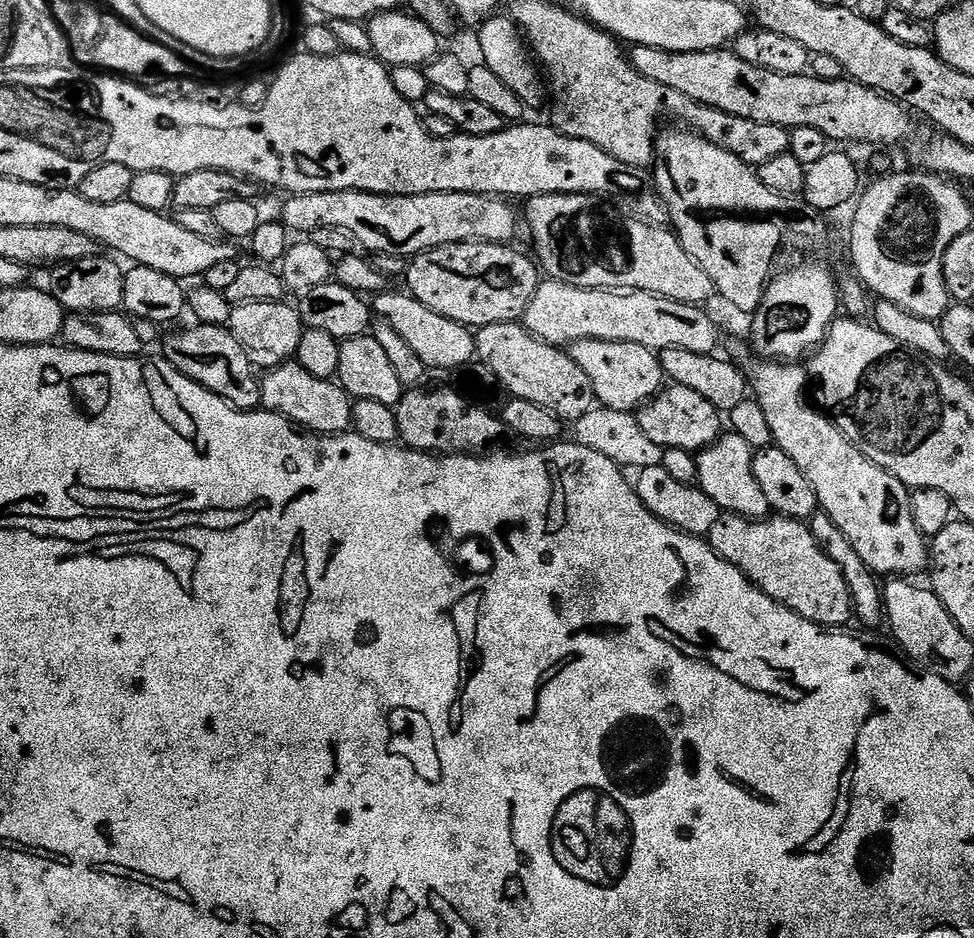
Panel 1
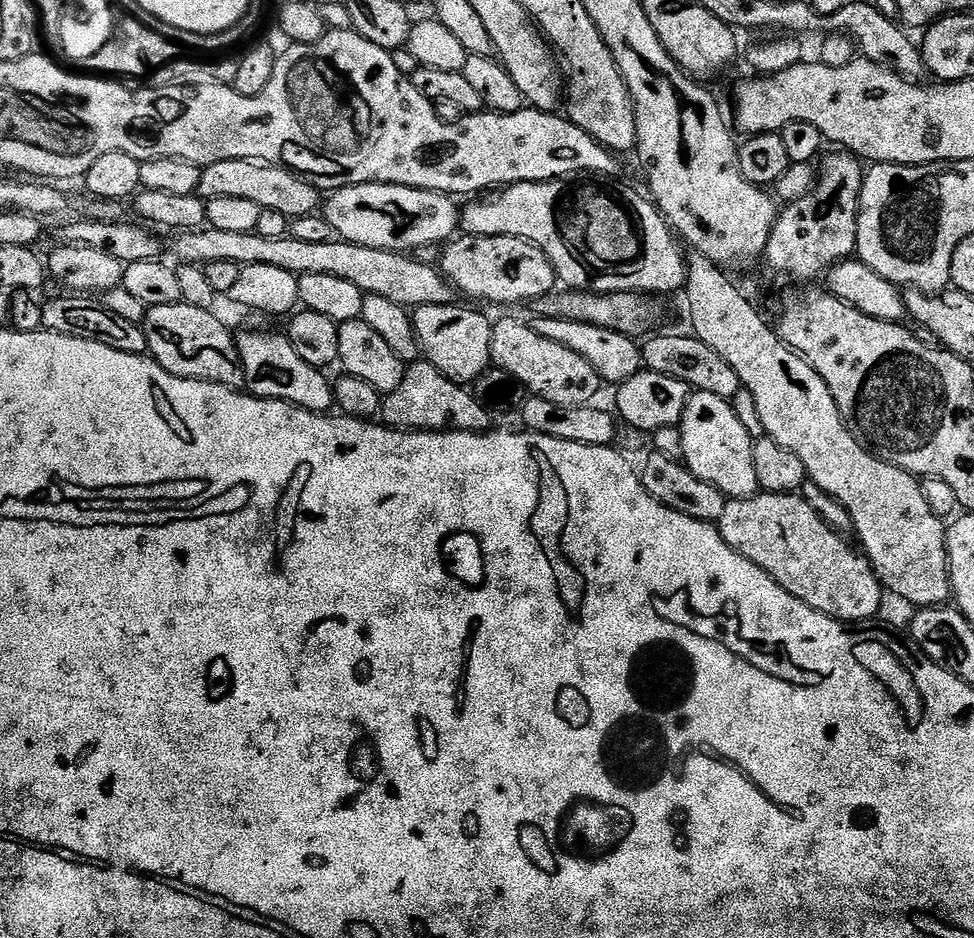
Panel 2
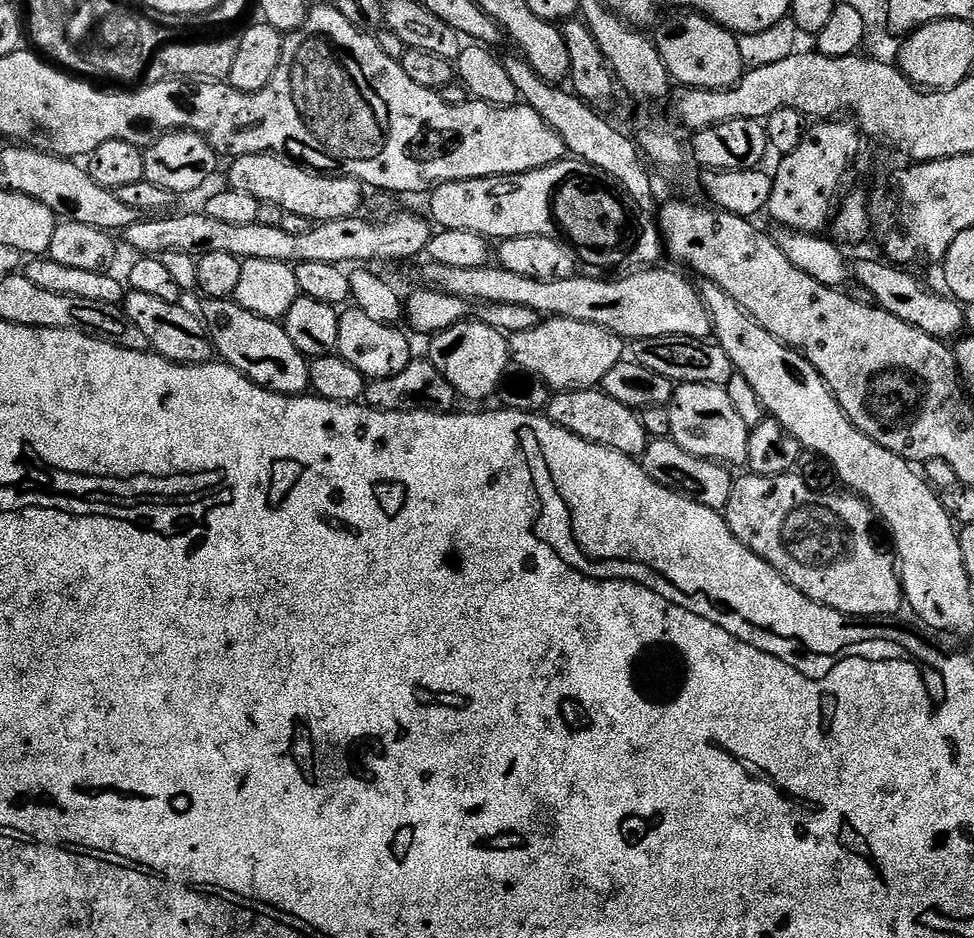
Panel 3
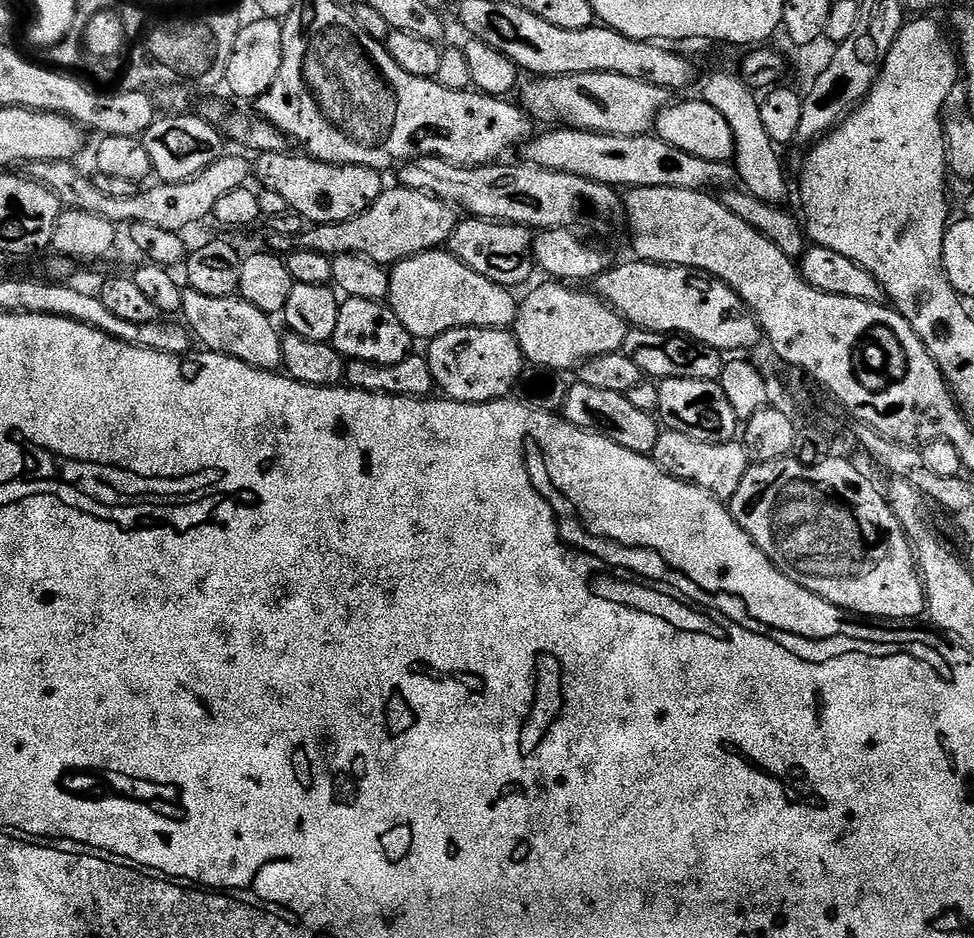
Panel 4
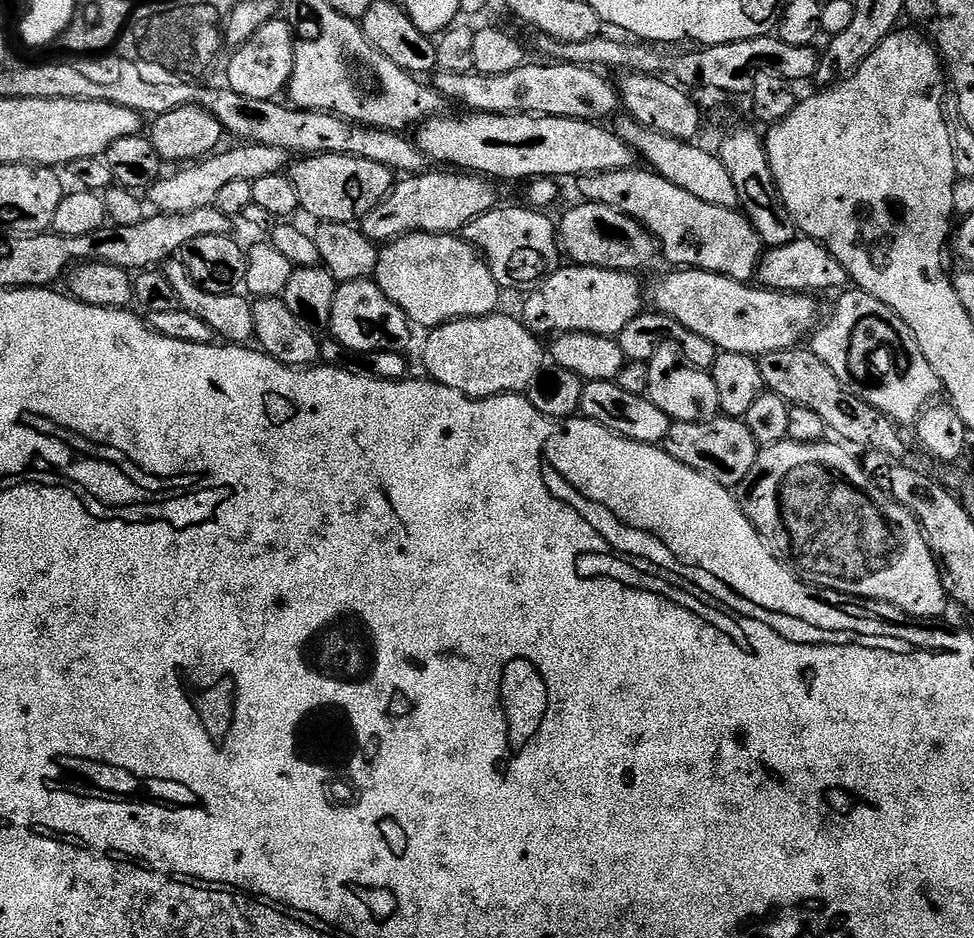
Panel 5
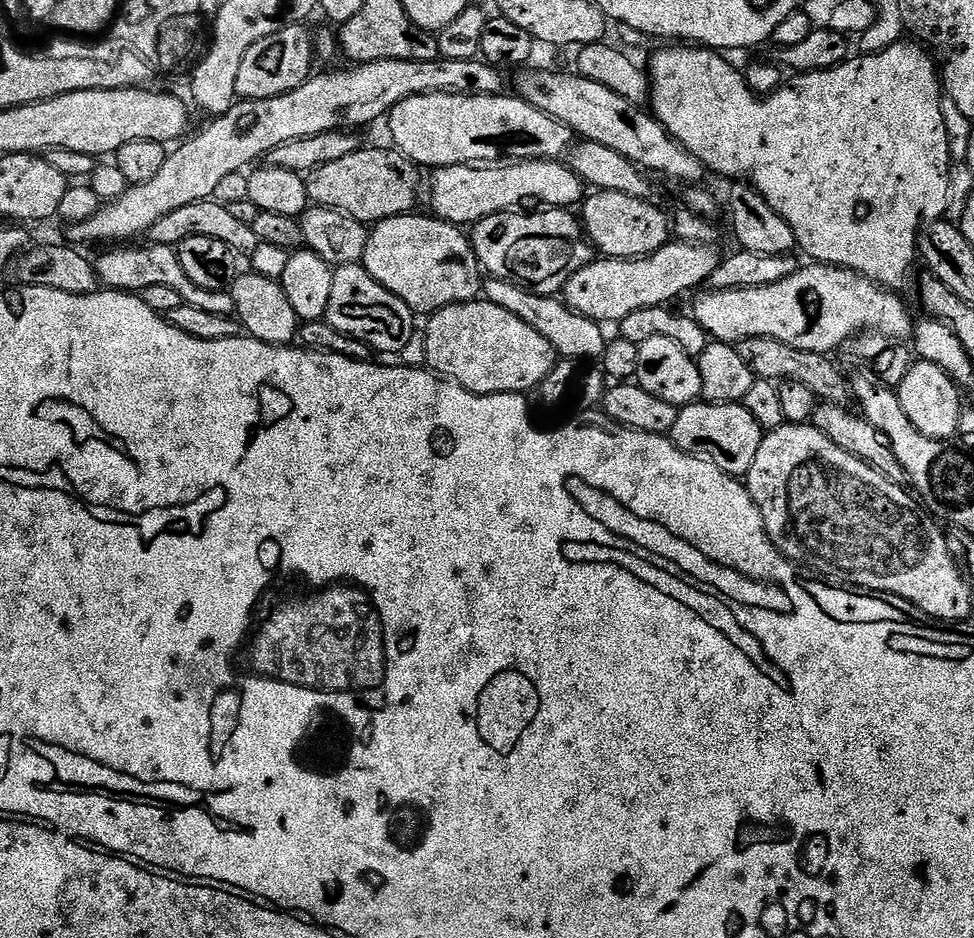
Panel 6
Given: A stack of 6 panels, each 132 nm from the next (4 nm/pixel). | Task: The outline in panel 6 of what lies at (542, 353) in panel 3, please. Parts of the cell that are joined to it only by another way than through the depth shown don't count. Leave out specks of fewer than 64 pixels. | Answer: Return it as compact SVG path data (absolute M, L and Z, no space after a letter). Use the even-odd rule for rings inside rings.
M677 239L662 246L662 250L636 260L596 258L593 264L585 263L564 283L562 299L573 312L604 326L615 325L630 318L634 310L671 305L671 300L678 299L683 292L698 287L703 280L711 281L722 259L721 253L714 249L712 244L690 244Z

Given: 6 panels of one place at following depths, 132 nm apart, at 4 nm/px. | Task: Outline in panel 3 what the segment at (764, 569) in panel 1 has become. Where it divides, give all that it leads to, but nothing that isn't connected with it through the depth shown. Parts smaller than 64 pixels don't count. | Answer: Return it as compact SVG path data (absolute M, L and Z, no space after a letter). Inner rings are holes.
M744 474L732 485L726 519L730 530L754 554L758 554L778 574L790 582L806 598L857 618L890 618L905 603L900 587L898 561L891 551L880 545L876 537L878 517L875 511L855 494L839 496L833 490L817 490L807 485L800 474L787 476L754 476Z

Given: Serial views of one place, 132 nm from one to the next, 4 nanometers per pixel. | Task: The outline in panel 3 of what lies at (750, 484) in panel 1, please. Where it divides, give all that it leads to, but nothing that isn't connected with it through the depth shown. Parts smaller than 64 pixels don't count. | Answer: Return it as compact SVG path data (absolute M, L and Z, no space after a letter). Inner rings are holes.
M681 384L672 393L672 403L667 405L670 414L671 439L682 450L690 450L698 458L715 460L718 464L747 465L748 434L750 429L730 402L727 387L719 384Z

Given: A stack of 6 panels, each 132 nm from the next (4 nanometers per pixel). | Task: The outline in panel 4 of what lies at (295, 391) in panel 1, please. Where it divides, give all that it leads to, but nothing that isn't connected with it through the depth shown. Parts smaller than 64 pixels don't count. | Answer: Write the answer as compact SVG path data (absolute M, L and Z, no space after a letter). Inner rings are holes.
M189 287L182 298L180 312L188 331L199 343L200 340L204 343L201 345L207 351L233 356L267 372L283 365L282 332L272 325L273 317L258 310L258 306L250 306L250 302L241 300L239 295L214 298Z

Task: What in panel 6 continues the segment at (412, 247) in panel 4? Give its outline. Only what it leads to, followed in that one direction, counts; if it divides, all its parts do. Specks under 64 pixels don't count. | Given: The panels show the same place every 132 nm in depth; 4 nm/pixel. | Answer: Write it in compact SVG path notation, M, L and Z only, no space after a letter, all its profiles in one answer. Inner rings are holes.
M518 160L499 166L455 164L449 168L437 168L431 176L431 215L457 226L474 226L488 216L519 209L527 205L524 204L527 200L537 200L540 206L571 209L586 196L584 181L560 160Z

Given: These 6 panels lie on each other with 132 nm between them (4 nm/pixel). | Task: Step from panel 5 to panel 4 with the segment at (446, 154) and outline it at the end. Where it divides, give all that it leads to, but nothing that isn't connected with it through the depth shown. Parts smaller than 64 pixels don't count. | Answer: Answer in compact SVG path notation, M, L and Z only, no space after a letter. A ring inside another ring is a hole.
M557 127L544 130L540 137L523 145L523 159L538 168L574 174L602 182L617 190L670 186L674 190L728 190L737 183L735 167L722 160L694 158L670 142L662 142L655 134L646 136L607 136L601 132L585 132L582 128Z

